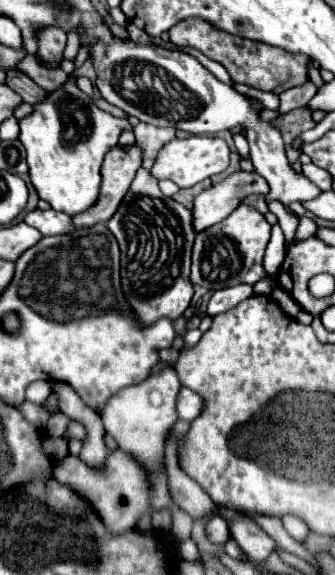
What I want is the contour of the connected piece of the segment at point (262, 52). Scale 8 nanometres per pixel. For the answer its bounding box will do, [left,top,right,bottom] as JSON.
[169,17,309,95]

